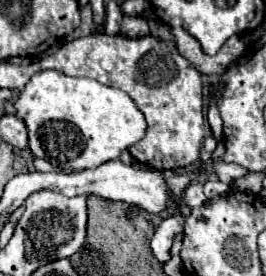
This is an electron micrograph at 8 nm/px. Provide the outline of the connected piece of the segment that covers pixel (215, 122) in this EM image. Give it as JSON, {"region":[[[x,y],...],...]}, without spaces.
{"region":[[[209,106],[207,122],[209,122],[209,126],[211,126],[213,136],[221,136],[221,124],[223,124],[223,122],[221,122],[221,116],[219,116],[219,112],[217,112],[215,106]]]}

